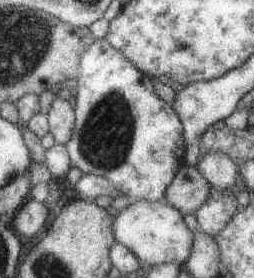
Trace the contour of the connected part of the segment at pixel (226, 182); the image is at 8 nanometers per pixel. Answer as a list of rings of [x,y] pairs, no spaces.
[[[204,150],[195,168],[205,181],[217,191],[235,190],[237,166],[227,154],[219,150]]]

